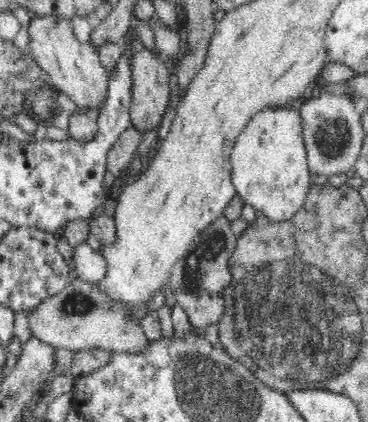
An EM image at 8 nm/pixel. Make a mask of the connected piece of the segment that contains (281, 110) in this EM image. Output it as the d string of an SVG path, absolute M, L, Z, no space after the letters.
M300 103L274 105L259 110L246 123L243 131L236 138L232 149L231 175L236 192L242 196L246 204L250 204L256 210L268 215L268 218L274 222L289 220L299 208L302 208L311 187L310 176L312 176L312 172L308 166L308 153L302 134L304 119L300 113Z

